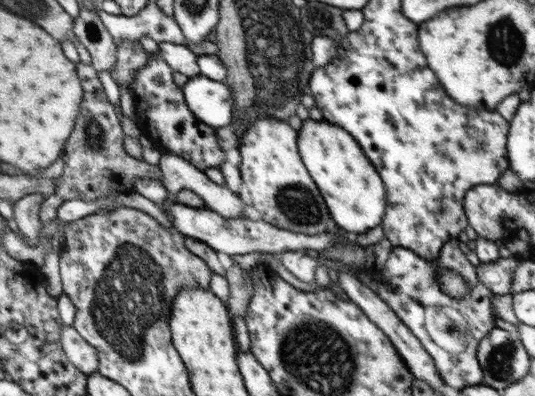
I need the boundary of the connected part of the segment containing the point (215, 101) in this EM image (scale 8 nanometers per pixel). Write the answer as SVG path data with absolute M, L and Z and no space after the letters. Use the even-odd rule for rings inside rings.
M198 74L182 86L182 91L187 108L205 125L217 129L232 122L232 90L224 81Z

